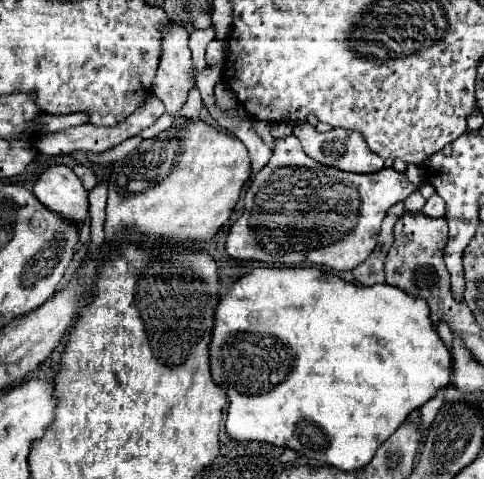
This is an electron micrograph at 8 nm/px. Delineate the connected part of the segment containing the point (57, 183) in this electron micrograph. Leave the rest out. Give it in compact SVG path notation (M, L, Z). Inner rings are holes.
M52 165L42 173L34 185L34 195L44 207L68 217L68 221L76 221L80 227L88 219L88 193L66 165Z

